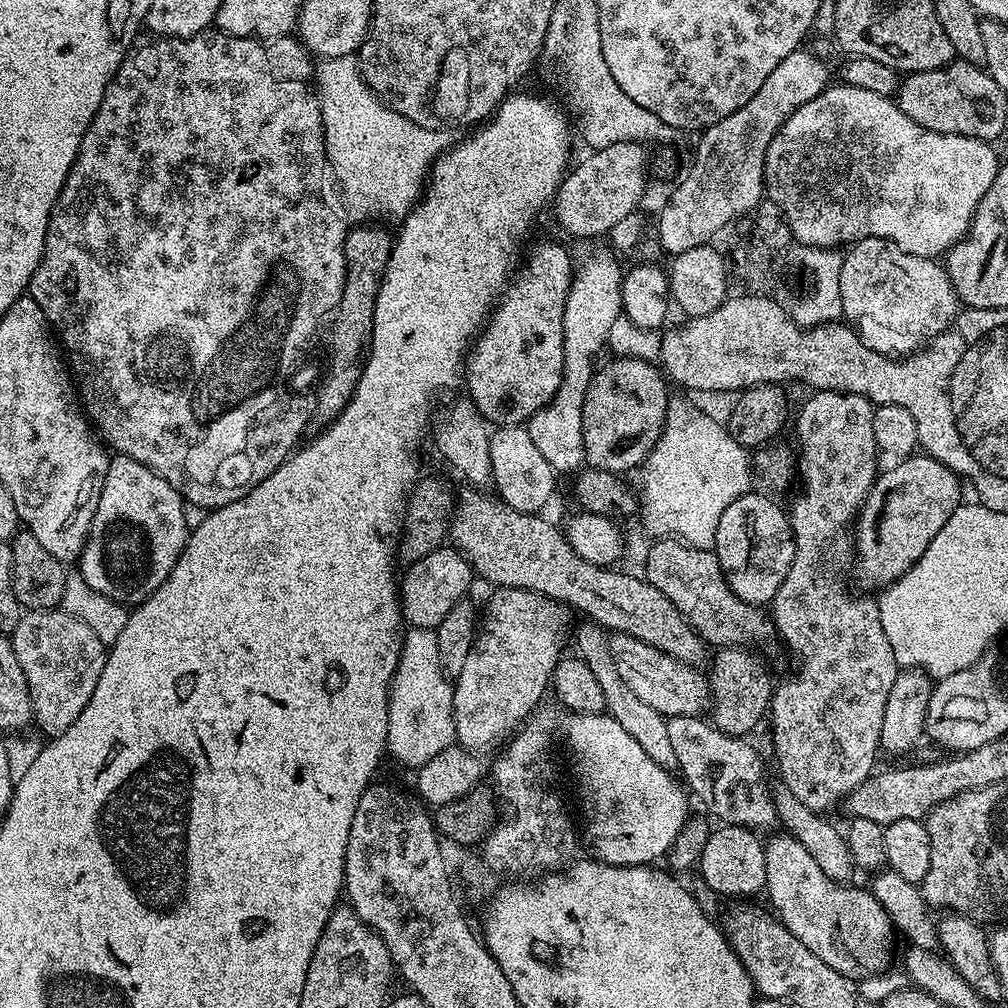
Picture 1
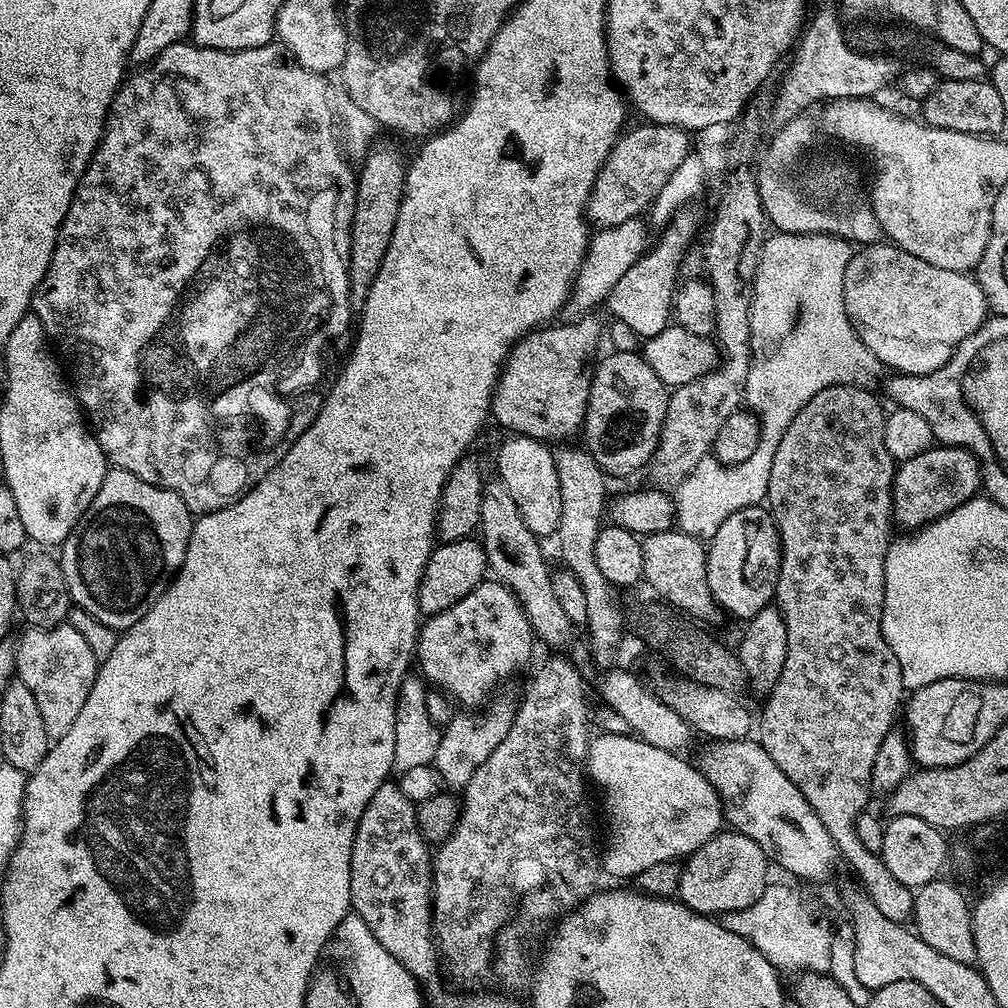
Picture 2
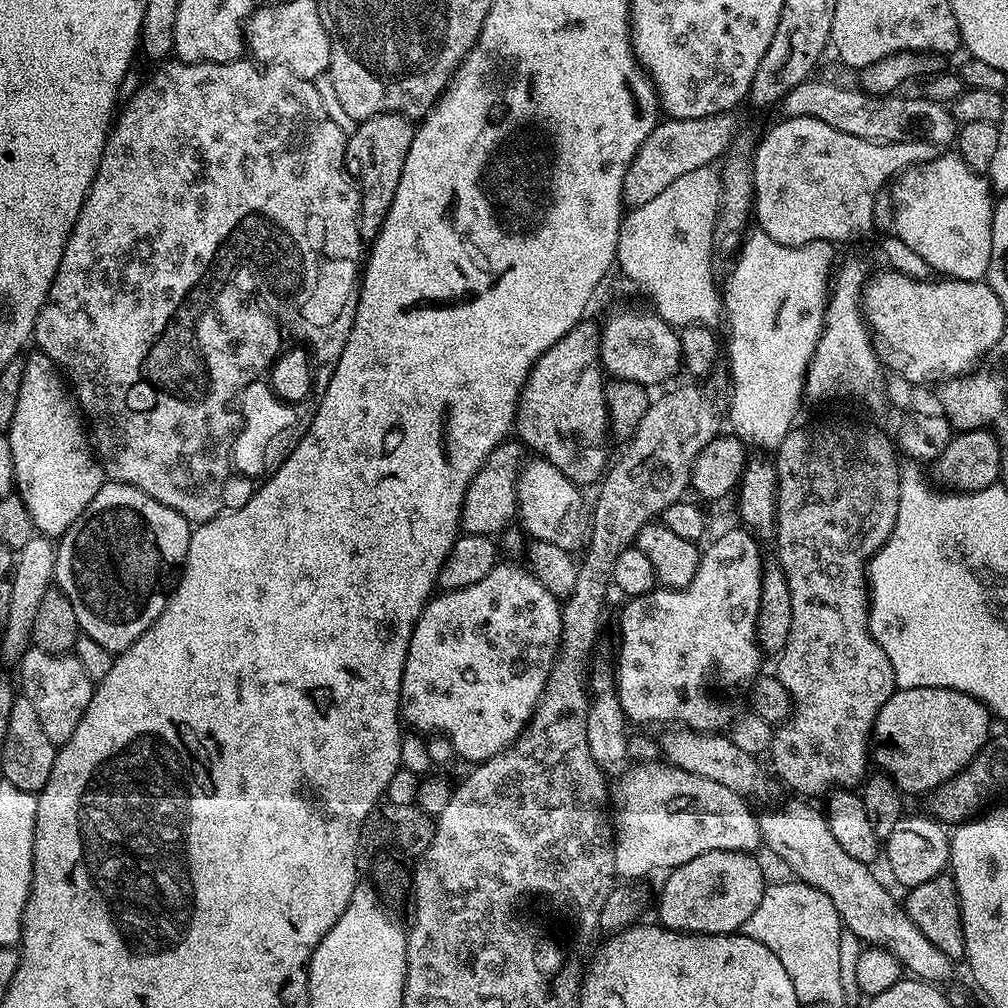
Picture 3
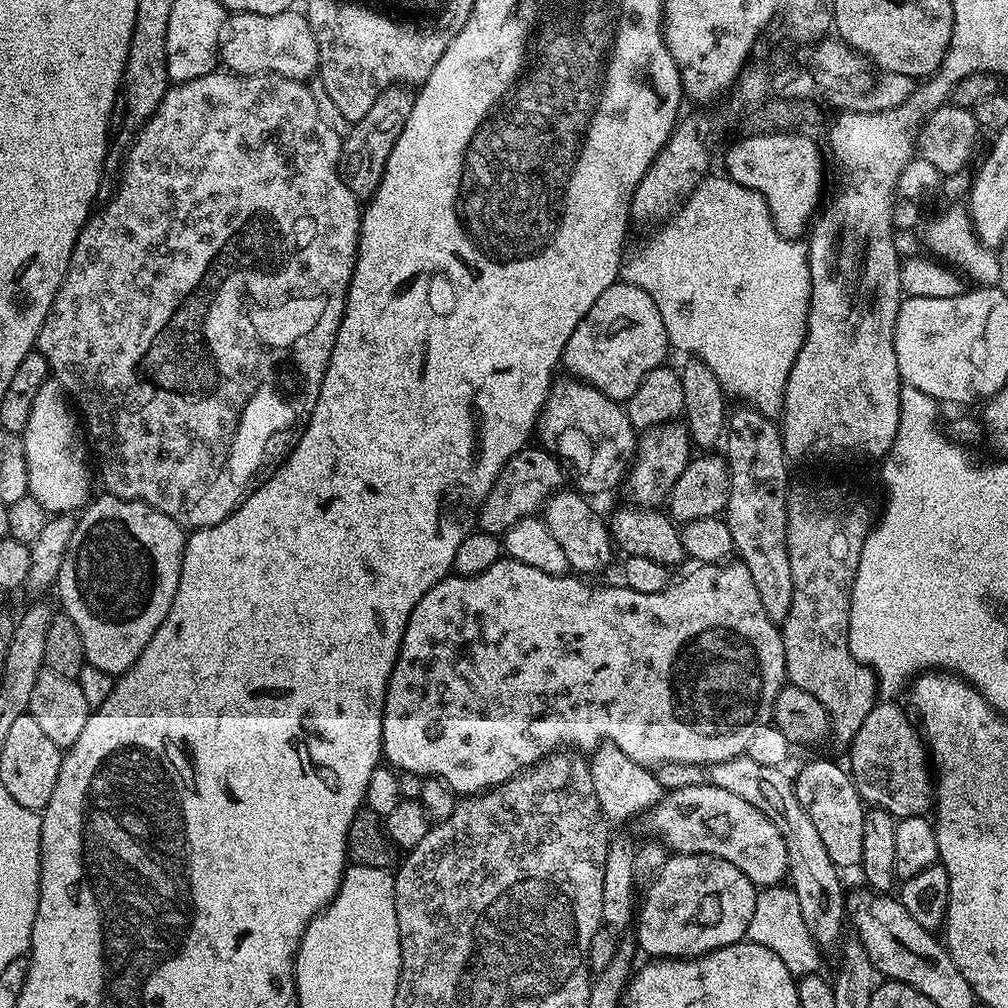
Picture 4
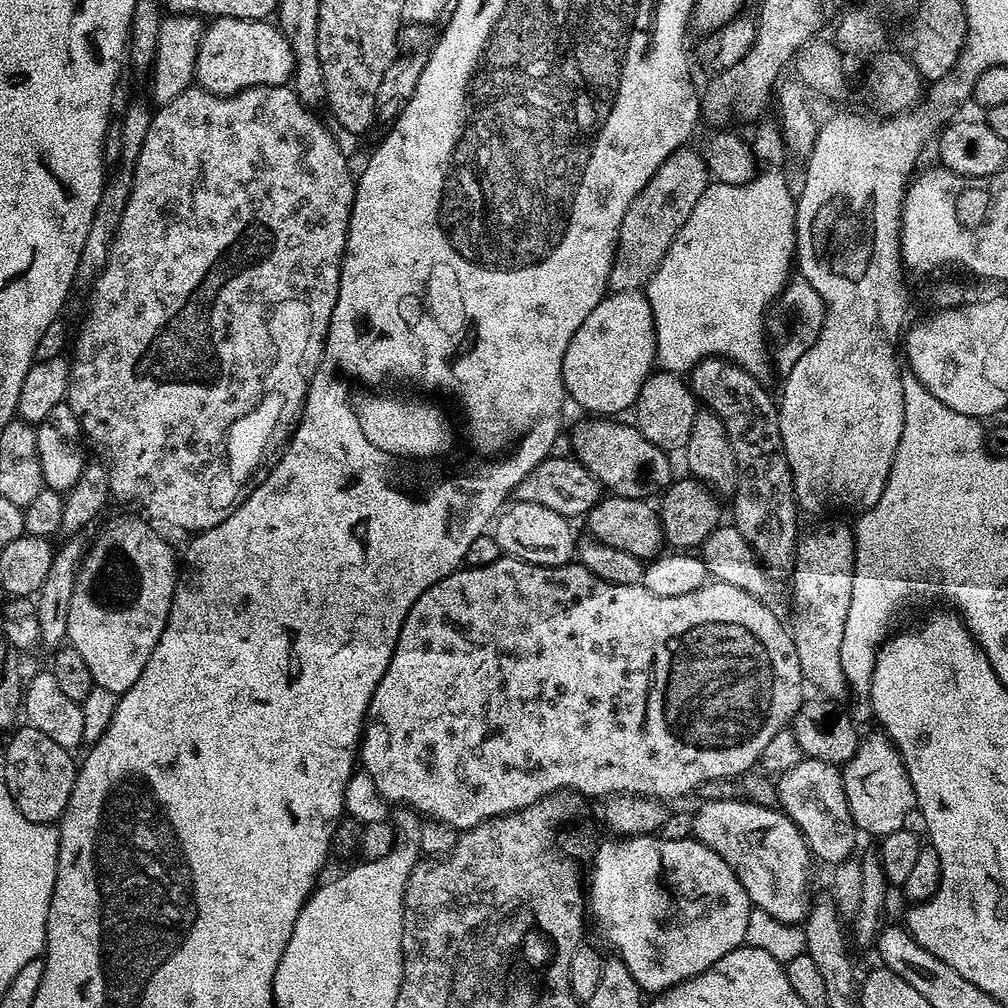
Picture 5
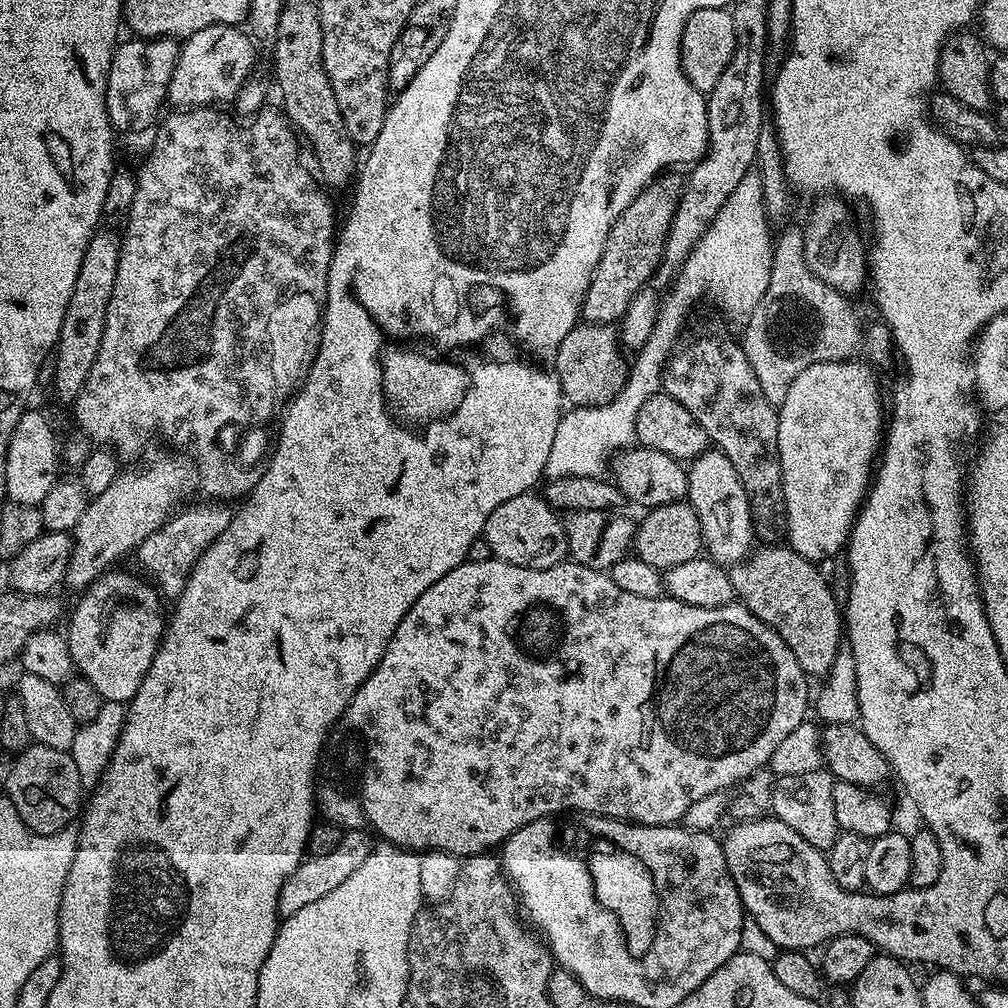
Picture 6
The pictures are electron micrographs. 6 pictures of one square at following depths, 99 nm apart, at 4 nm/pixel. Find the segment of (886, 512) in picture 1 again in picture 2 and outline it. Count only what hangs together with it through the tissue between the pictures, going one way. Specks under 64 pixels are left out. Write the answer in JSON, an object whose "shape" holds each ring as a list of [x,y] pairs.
{"shape":[[[951,446],[927,448],[922,454],[914,454],[914,458],[899,461],[896,476],[892,479],[892,519],[897,525],[905,524],[908,527],[905,529],[919,530],[925,524],[932,523],[950,510],[962,506],[967,500],[973,499],[981,488],[980,462],[973,452],[969,452],[966,448]]]}

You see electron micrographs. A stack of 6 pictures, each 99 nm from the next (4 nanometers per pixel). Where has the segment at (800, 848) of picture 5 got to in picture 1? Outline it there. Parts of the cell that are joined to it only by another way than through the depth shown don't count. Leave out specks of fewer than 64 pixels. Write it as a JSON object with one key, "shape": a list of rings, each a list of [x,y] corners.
{"shape":[[[575,713],[568,716],[568,748],[572,751],[572,764],[576,767],[576,792],[580,795],[580,812],[584,815],[584,832],[582,828],[582,840],[588,843],[588,848],[593,857],[603,862],[603,864],[613,864],[614,866],[638,866],[646,864],[649,866],[657,863],[656,859],[667,857],[671,850],[675,839],[678,838],[679,831],[688,820],[690,815],[690,807],[688,808],[689,793],[686,791],[685,785],[664,765],[654,762],[654,758],[650,758],[650,754],[646,754],[646,750],[642,750],[642,746],[638,746],[638,742],[634,742],[634,738],[630,738],[630,734],[626,734],[626,730],[622,730],[622,726],[614,717],[600,713]]]}

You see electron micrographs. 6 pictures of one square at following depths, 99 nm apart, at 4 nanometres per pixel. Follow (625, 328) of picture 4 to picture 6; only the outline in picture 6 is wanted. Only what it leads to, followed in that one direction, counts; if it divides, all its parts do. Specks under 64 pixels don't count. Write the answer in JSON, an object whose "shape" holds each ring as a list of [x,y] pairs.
{"shape":[[[584,322],[572,328],[570,334],[562,338],[562,346],[558,346],[556,355],[556,373],[563,399],[569,405],[586,407],[610,402],[624,384],[626,375],[626,360],[624,364],[620,352],[622,340],[613,325]]]}

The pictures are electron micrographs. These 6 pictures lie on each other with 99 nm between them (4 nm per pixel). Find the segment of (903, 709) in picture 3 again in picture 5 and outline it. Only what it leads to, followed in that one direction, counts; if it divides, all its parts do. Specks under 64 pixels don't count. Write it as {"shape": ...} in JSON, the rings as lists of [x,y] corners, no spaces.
{"shape":[[[883,734],[865,735],[861,739],[856,756],[842,768],[846,802],[861,833],[869,832],[875,838],[894,834],[909,822],[908,815],[917,811],[914,786],[910,784],[908,771],[895,744]]]}

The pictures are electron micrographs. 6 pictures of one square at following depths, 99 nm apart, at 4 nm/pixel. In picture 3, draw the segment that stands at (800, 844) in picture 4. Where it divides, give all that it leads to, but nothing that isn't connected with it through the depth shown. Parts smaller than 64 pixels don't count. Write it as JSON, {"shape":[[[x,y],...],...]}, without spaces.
{"shape":[[[672,726],[658,736],[658,743],[663,759],[676,768],[686,770],[690,774],[698,774],[702,778],[710,778],[710,782],[718,782],[726,786],[726,790],[734,790],[734,794],[755,802],[759,796],[768,796],[772,792],[773,777],[769,769],[759,763],[757,757],[746,754],[742,746],[732,741],[731,735],[714,732],[694,732],[683,726]]]}

